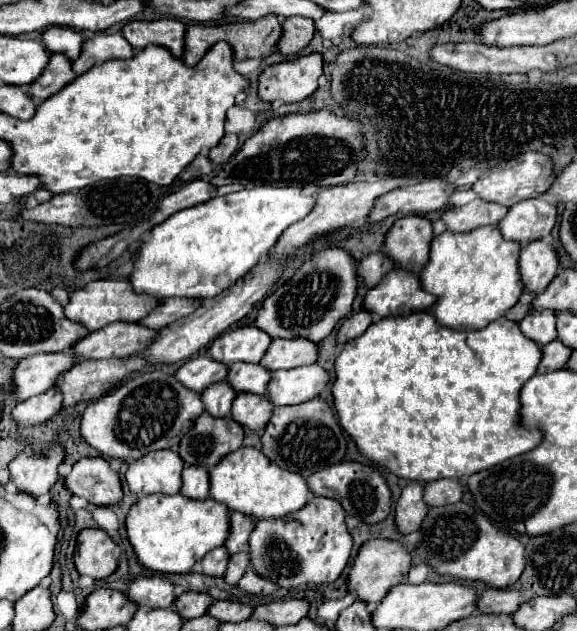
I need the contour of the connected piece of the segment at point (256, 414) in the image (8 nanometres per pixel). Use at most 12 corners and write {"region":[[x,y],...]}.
{"region":[[238,394],[232,418],[260,432],[272,404],[266,396]]}

